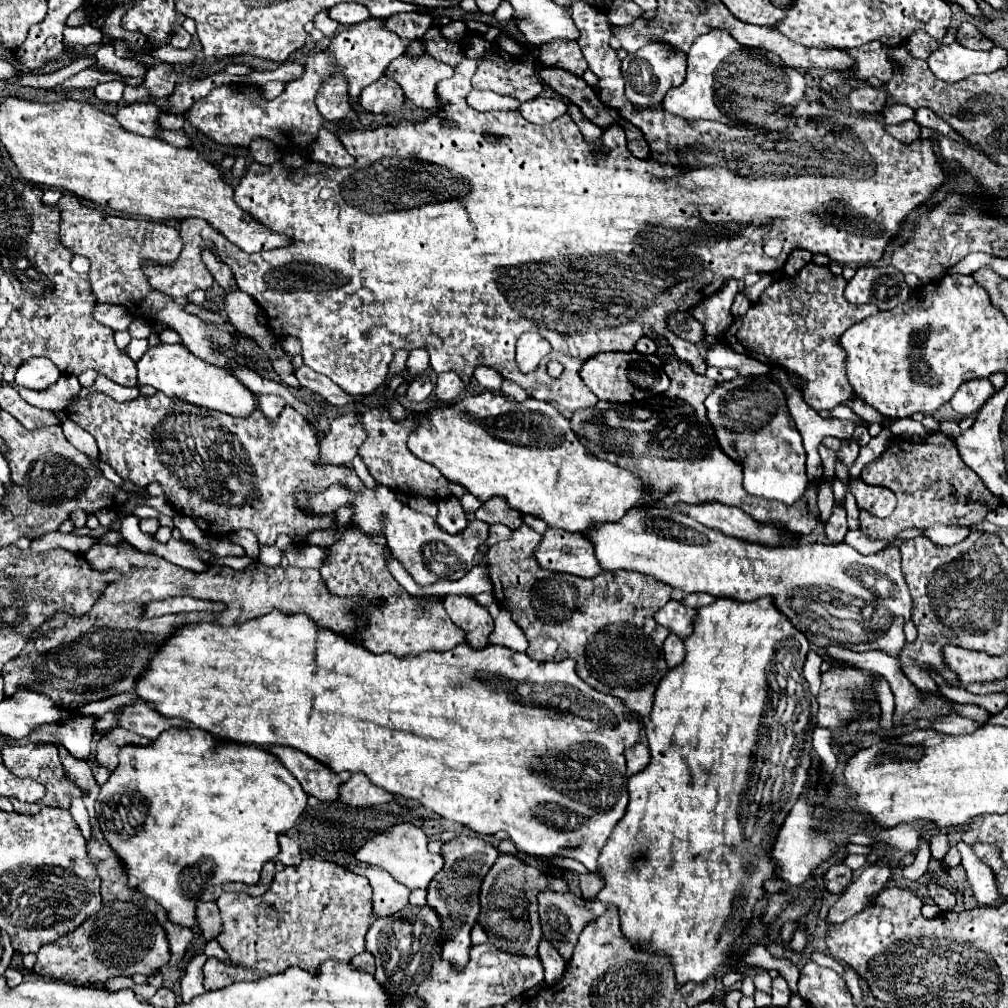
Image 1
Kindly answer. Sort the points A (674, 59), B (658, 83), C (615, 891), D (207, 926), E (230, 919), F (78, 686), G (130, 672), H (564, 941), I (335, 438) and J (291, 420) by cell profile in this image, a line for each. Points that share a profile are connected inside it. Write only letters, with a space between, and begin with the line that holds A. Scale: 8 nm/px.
A B
C
D
E
F G
H
I
J

